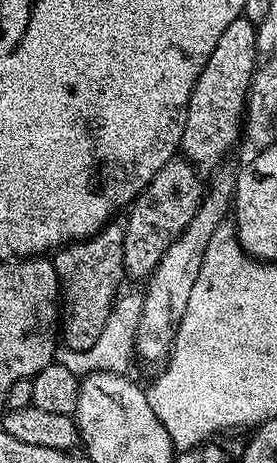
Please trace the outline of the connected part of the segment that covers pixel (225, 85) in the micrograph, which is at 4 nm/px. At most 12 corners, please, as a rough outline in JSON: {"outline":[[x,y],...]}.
{"outline":[[232,20],[192,88],[180,150],[199,171],[243,137],[257,25]]}

